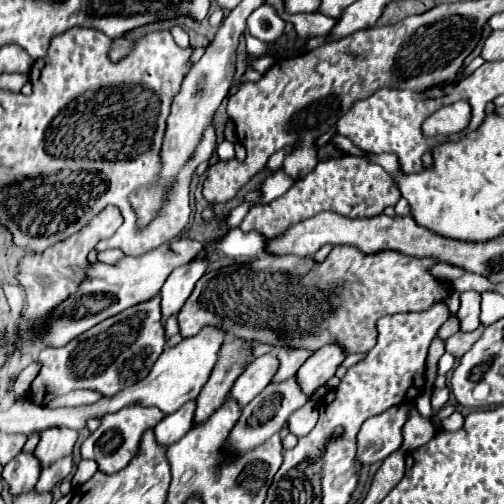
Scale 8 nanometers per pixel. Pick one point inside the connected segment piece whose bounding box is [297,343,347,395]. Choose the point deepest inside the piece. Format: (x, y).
(321, 366)

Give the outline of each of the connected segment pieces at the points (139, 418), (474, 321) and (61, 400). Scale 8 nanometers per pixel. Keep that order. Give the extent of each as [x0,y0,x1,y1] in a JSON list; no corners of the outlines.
[[81,405,165,475],[459,291,481,331],[47,391,101,409]]

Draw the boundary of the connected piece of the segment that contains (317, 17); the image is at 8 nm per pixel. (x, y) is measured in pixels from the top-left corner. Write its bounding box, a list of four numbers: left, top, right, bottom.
[289,13,337,39]

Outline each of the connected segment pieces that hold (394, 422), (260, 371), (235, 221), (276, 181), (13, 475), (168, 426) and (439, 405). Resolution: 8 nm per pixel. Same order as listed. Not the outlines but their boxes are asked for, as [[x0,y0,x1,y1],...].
[[357,403,411,463],[229,353,279,407],[225,203,257,229],[259,169,293,205],[3,451,41,495],[155,401,195,445],[431,387,449,413]]

